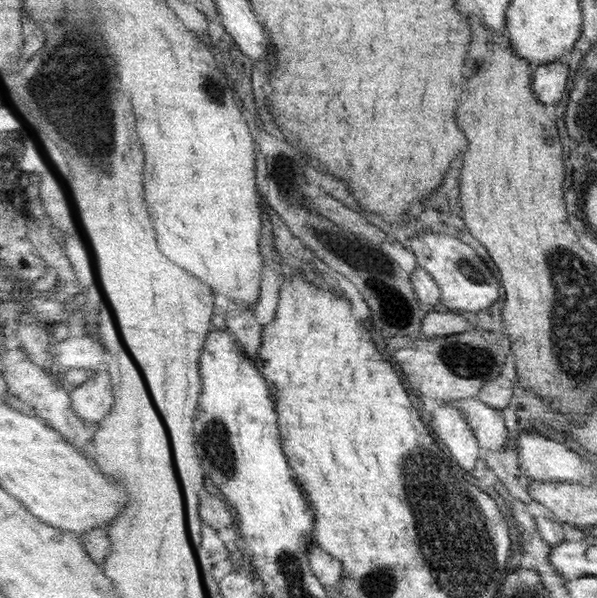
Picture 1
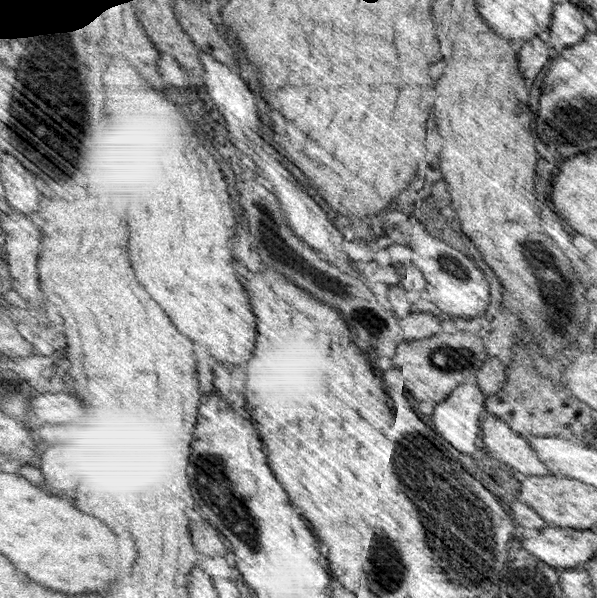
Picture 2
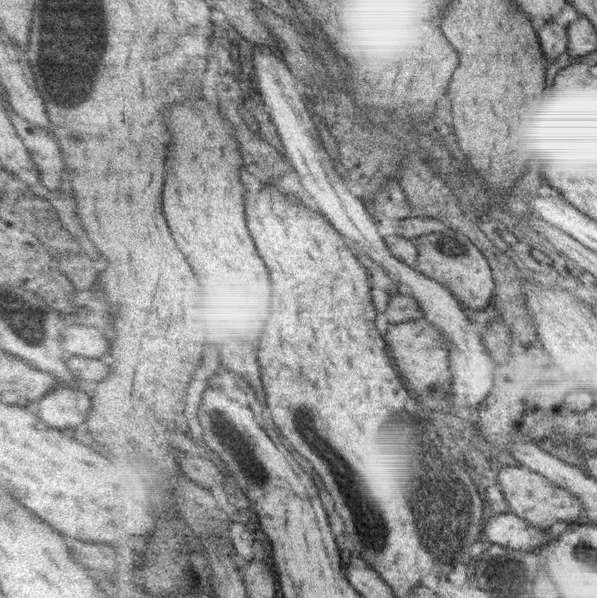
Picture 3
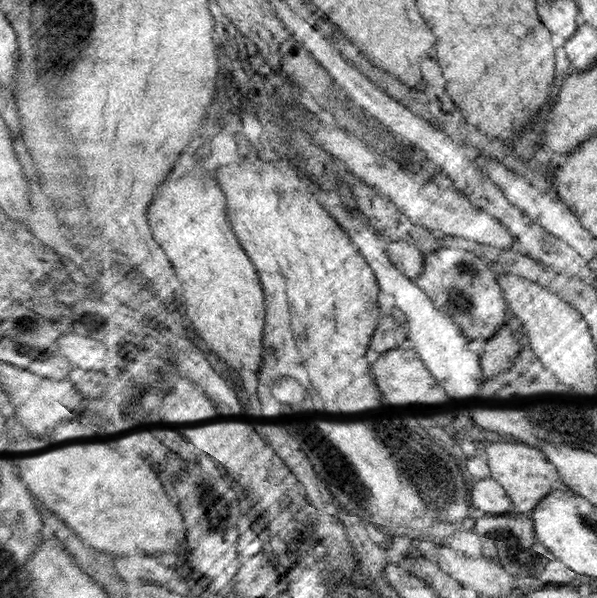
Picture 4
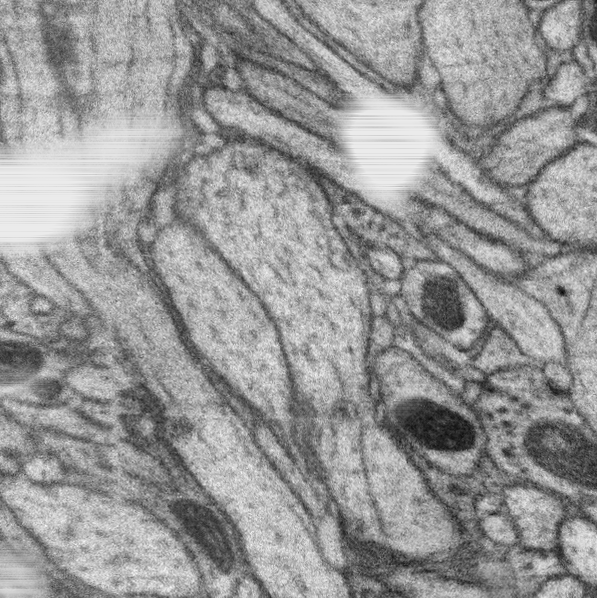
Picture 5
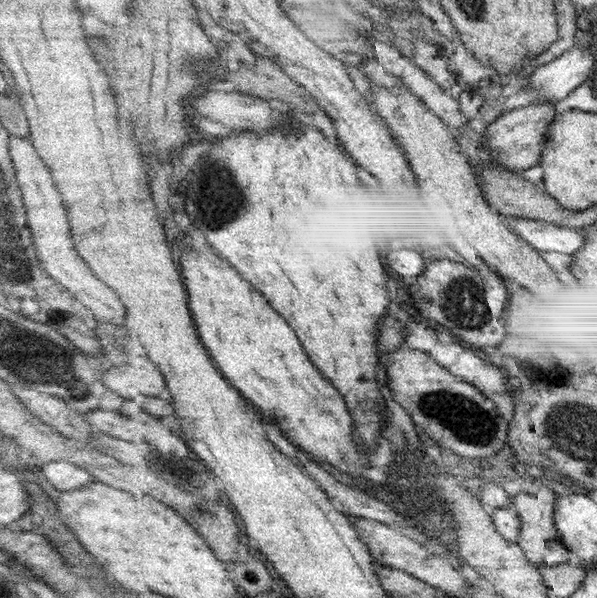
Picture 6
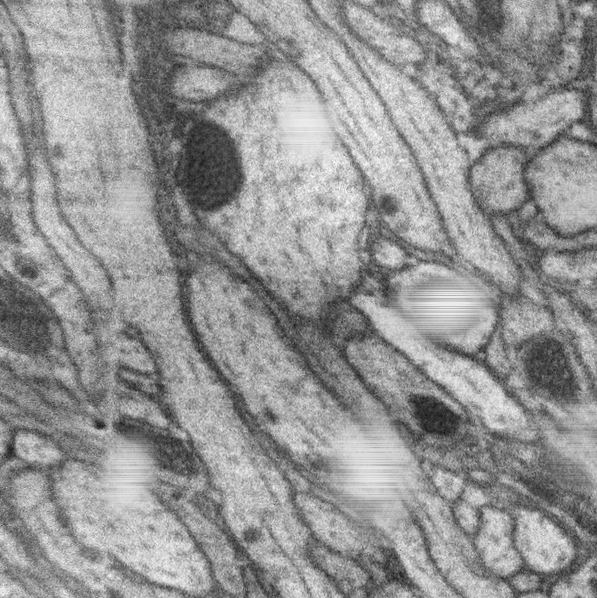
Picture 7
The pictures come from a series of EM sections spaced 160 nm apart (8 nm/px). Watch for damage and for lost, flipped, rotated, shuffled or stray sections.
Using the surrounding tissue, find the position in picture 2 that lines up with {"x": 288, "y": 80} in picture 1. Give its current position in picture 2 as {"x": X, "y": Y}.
{"x": 257, "y": 117}

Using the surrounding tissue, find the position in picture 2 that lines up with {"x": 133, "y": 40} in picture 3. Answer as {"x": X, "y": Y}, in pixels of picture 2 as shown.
{"x": 110, "y": 96}

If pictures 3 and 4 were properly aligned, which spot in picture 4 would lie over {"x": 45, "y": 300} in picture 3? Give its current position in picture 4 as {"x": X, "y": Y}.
{"x": 21, "y": 310}

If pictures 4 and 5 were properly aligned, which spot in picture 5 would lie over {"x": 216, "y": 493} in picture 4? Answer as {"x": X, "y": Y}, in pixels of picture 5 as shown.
{"x": 216, "y": 534}

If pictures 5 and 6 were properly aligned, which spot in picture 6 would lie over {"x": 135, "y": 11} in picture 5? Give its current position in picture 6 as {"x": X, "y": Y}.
{"x": 161, "y": 18}

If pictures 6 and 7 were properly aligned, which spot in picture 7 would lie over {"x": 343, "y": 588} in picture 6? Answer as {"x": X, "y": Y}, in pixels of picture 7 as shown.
{"x": 303, "y": 576}

